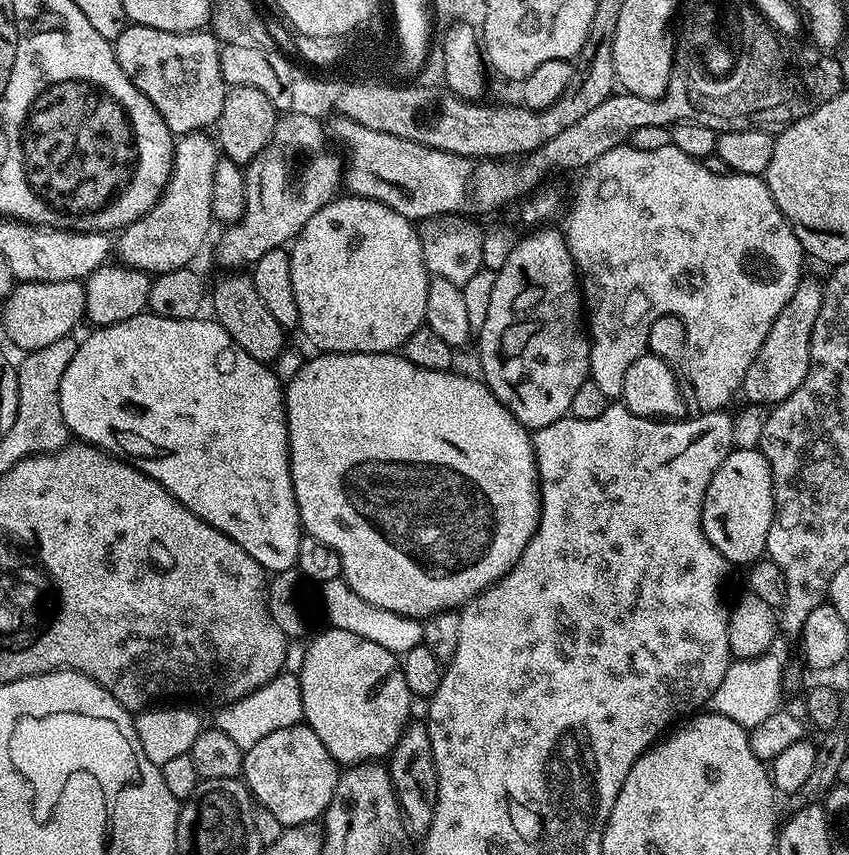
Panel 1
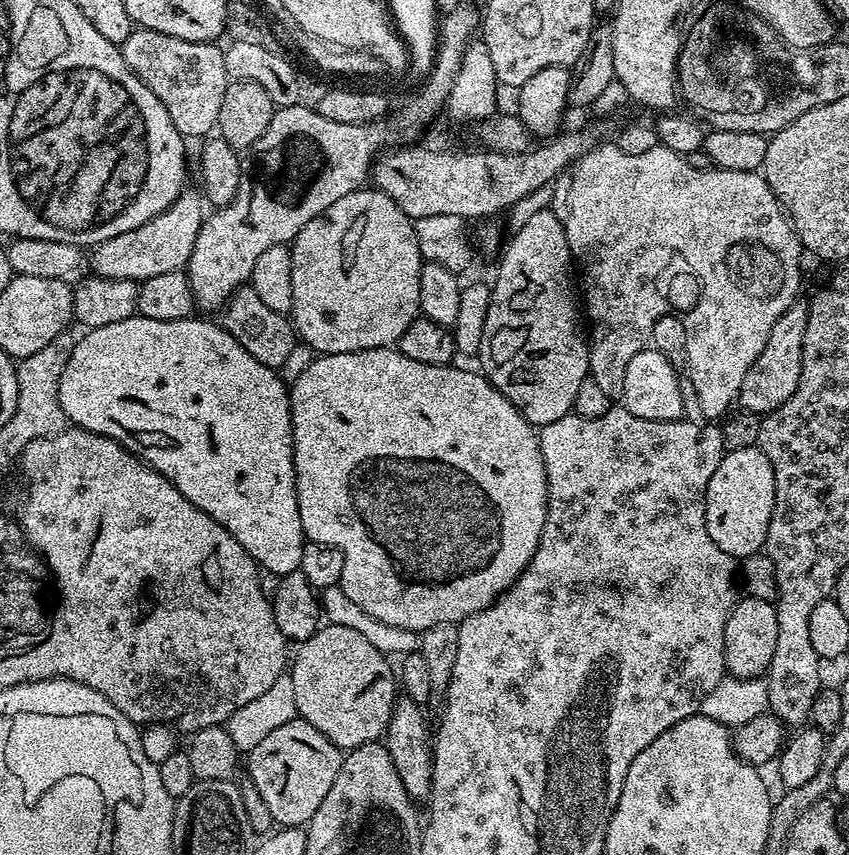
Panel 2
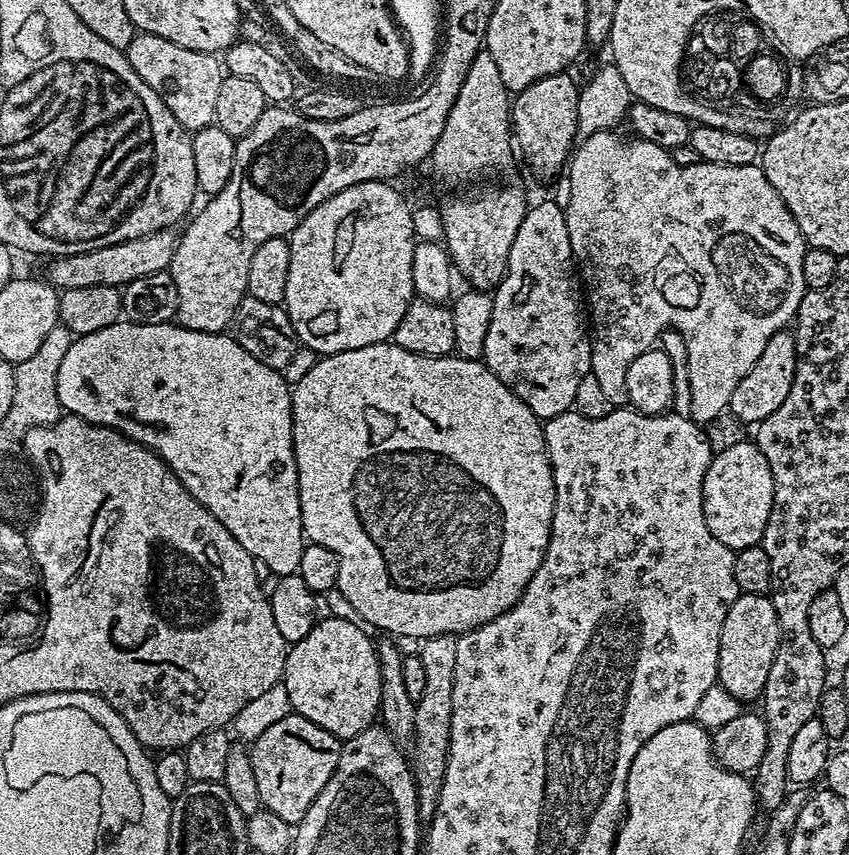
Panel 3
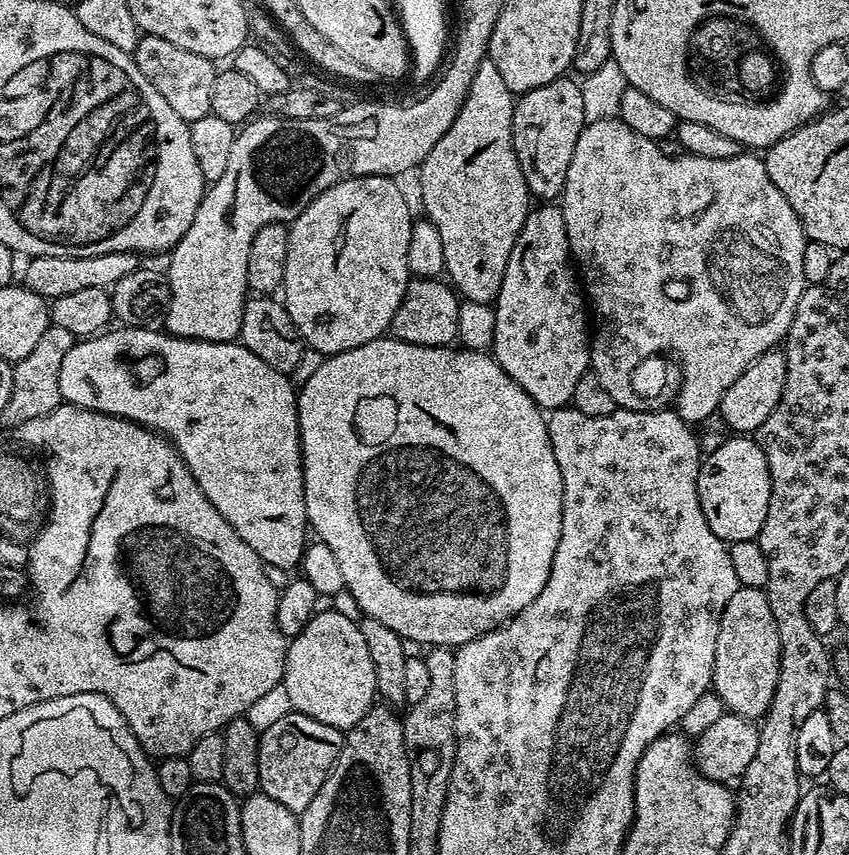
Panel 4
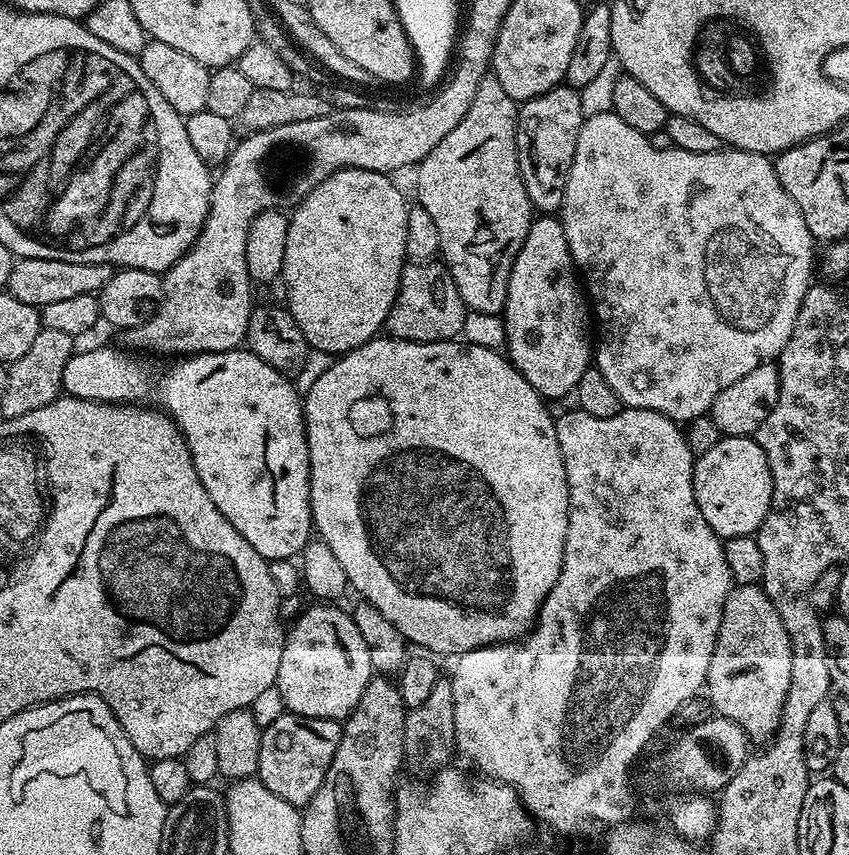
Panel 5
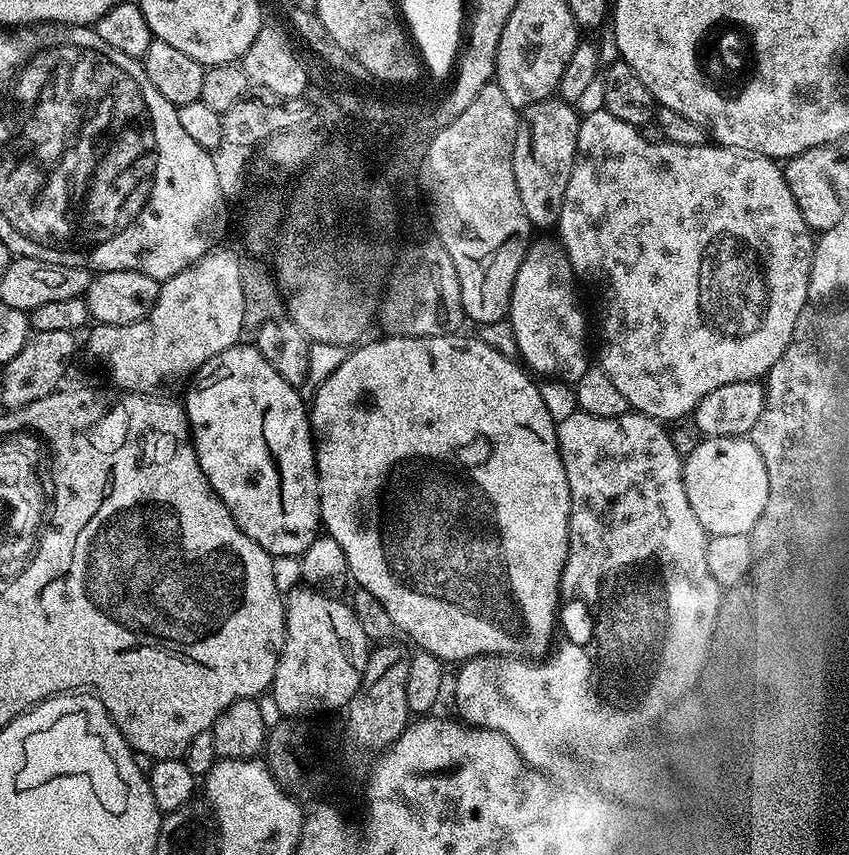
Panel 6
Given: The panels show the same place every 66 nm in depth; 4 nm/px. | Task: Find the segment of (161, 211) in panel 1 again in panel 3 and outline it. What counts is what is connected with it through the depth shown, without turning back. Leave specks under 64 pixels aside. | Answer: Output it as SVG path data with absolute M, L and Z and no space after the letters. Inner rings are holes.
M165 230L146 234L142 238L130 238L114 246L102 246L73 256L57 256L49 259L46 279L53 288L63 290L74 286L114 286L120 288L134 282L134 278L146 278L146 274L158 274L171 269L178 236L175 231Z

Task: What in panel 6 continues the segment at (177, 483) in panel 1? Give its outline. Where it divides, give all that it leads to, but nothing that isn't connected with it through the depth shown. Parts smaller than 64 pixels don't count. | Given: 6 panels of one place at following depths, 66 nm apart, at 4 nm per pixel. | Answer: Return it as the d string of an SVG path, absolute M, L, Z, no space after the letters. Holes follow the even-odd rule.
M237 338L226 346L226 350L222 350L222 354L214 354L214 358L210 358L210 362L206 362L206 366L202 366L202 370L198 370L196 381L192 383L186 397L186 407L198 454L202 458L209 478L216 484L216 489L222 494L222 498L226 498L226 506L230 506L230 514L234 514L234 522L238 522L238 526L242 530L246 530L246 534L250 534L250 538L262 542L262 546L266 546L266 550L273 558L280 558L280 556L303 557L305 550L314 542L314 538L320 535L324 524L324 499L320 485L320 455L316 449L316 421L309 405L300 396L299 391L294 386L290 386L290 382L286 382L286 378L282 378L282 374L278 374L278 366L274 366L274 362L265 351L263 343L256 341L255 344L252 340Z

